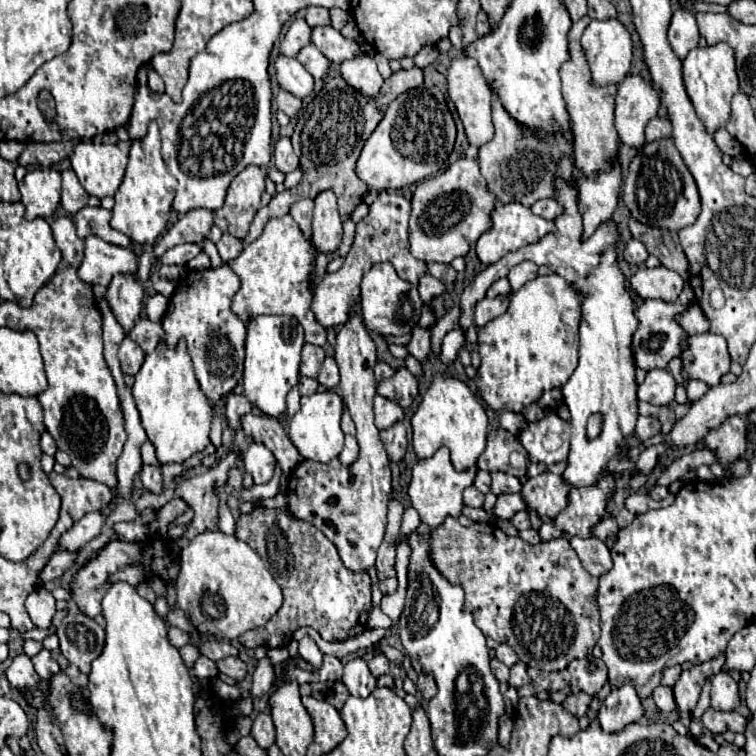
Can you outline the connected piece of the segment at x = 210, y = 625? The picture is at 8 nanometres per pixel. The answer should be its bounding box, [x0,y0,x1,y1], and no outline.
[177,531,281,639]

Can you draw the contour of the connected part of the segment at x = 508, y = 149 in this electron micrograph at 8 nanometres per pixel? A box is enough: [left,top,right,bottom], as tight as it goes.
[479,95,573,207]

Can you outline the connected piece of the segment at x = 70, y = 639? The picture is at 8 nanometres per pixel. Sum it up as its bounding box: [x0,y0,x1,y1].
[57,611,105,673]

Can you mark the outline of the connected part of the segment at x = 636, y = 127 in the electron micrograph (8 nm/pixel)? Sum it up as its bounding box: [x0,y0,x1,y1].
[615,75,659,149]

